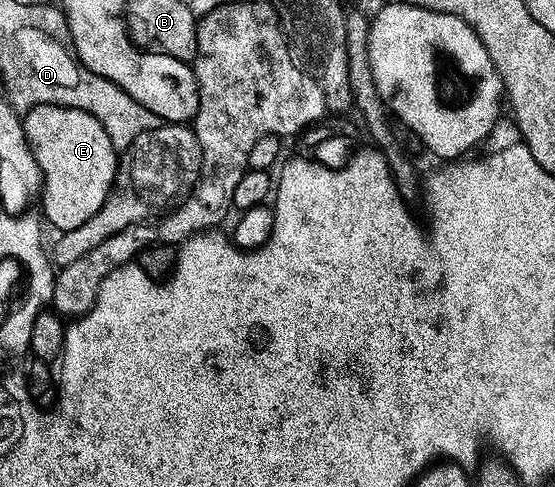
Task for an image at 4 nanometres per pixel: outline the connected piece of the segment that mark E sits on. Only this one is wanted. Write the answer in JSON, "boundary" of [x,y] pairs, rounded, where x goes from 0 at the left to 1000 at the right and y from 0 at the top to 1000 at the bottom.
{"boundary":[[[72,214],[65,222],[45,228],[43,253],[49,287],[76,347],[77,378],[72,421],[76,419],[76,431],[83,437],[85,452],[99,464],[99,474],[105,476],[144,468],[144,460],[151,460],[151,452],[173,444],[173,435],[198,398],[198,386],[205,378],[205,359],[213,355],[214,310],[207,308],[195,271],[187,271],[180,246],[173,246],[173,238],[150,226]]]}

